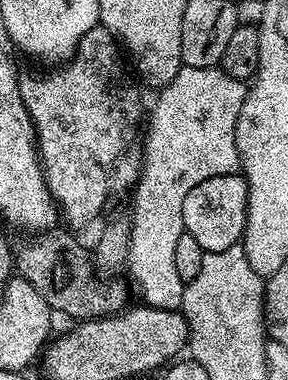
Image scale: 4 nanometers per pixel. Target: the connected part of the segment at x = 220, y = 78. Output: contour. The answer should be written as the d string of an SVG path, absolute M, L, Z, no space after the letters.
M218 66L213 67L182 67L180 71L177 73L177 77L173 77L173 81L168 85L168 87L162 88L158 92L159 100L155 103L155 108L151 111L151 124L147 127L147 140L143 143L143 155L147 160L143 163L143 172L139 175L139 184L135 187L135 208L131 209L129 211L129 214L131 216L131 241L129 243L129 253L127 254L127 266L126 270L128 272L131 271L131 279L130 282L133 284L135 282L135 287L137 290L139 290L139 295L144 304L149 307L156 307L157 309L165 309L166 311L177 311L180 310L183 306L183 289L185 284L181 281L181 276L177 274L177 264L176 264L176 250L177 250L177 240L181 238L181 236L184 235L184 229L183 229L183 218L181 217L181 205L185 205L185 197L189 193L189 189L193 189L193 185L201 185L201 181L209 181L209 177L221 177L222 175L233 175L236 174L240 170L239 166L239 154L237 153L237 141L235 140L235 130L237 129L237 117L241 113L241 107L243 105L243 102L245 101L245 97L247 96L249 87L246 82L242 79L234 79L233 77L229 77L225 72L223 72Z

